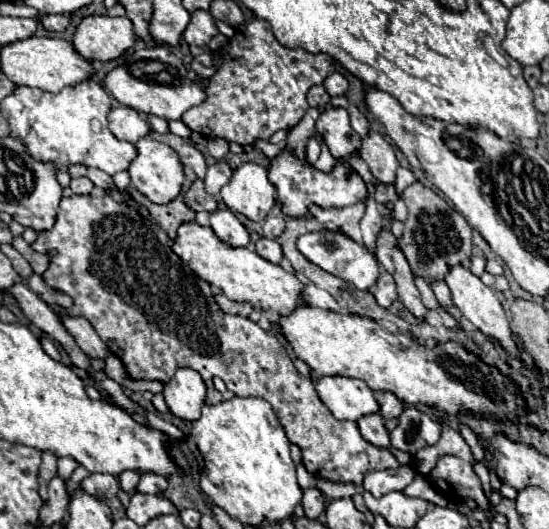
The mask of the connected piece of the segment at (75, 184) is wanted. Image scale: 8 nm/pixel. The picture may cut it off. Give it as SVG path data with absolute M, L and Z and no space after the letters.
M72 178L70 188L72 188L74 194L92 194L94 184L88 178Z

